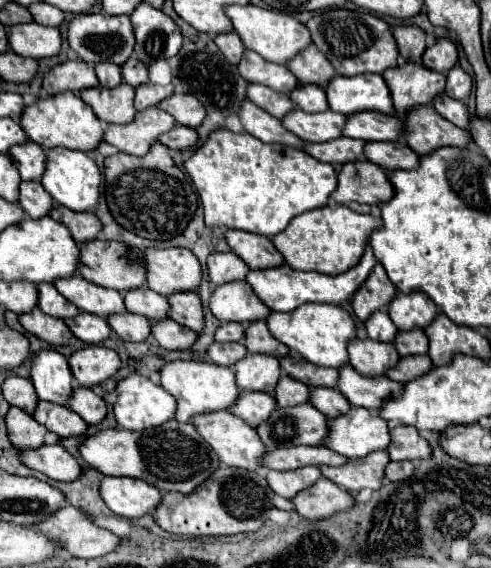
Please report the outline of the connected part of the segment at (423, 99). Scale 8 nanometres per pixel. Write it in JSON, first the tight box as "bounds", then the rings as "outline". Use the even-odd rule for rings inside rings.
{"bounds":[382,63,446,119],"outline":[[[418,63],[392,67],[382,77],[392,91],[394,109],[400,119],[404,119],[412,107],[428,105],[436,95],[446,91],[446,75]]]}

